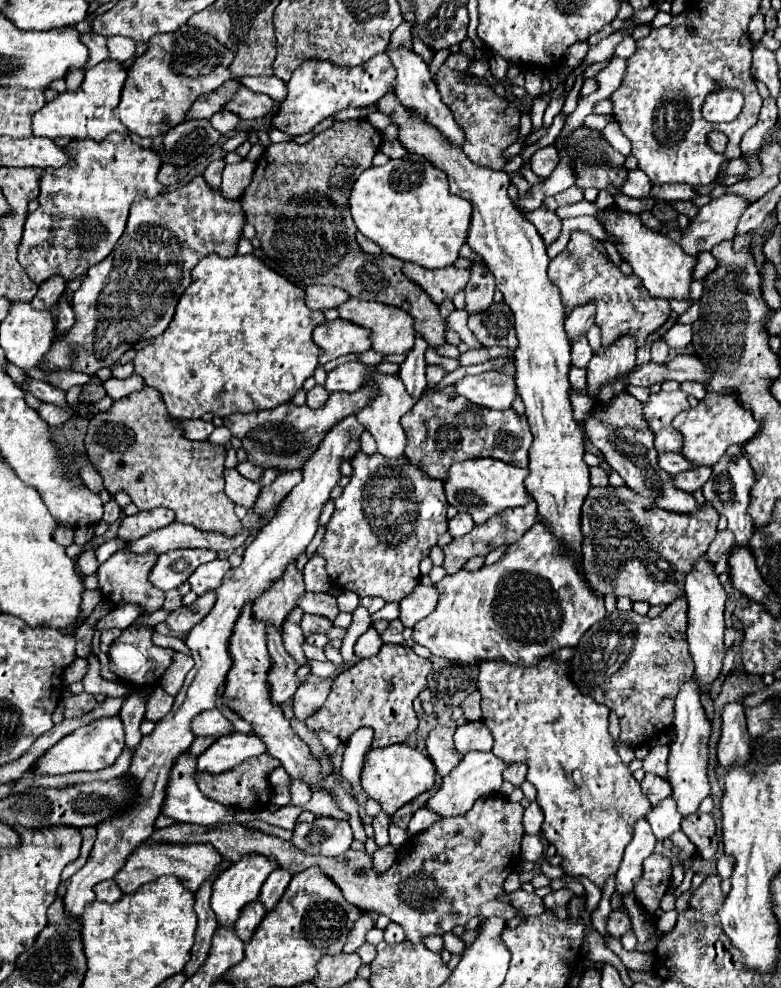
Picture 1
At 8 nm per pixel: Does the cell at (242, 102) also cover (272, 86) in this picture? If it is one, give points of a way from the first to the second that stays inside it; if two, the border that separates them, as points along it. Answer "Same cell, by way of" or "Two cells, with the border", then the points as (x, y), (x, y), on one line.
Two cells, with the border (243, 85), (246, 86), (246, 88), (253, 90), (254, 92), (267, 94), (268, 96), (270, 96), (270, 98), (272, 98), (272, 100), (275, 103)

